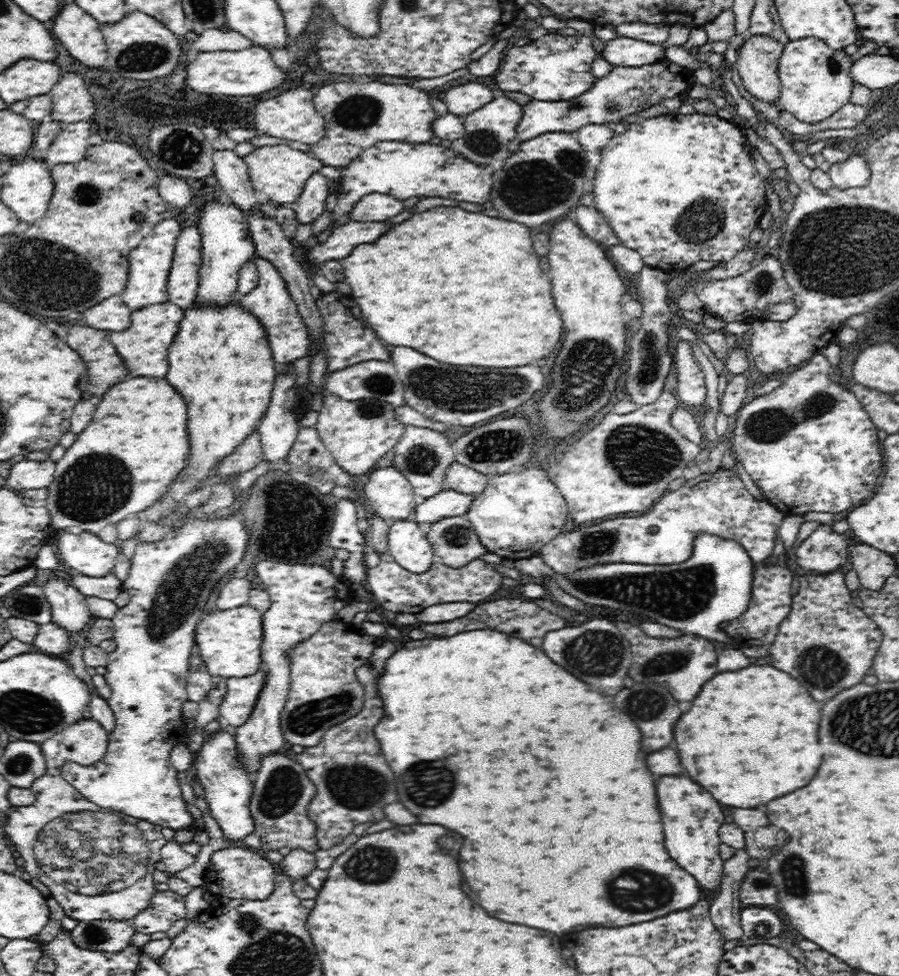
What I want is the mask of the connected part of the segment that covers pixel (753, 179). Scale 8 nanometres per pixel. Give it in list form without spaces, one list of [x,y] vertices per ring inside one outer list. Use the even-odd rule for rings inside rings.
[[[682,110],[675,114],[670,113],[656,118],[648,118],[640,123],[630,122],[624,134],[614,134],[612,140],[606,144],[602,150],[602,162],[596,168],[593,180],[593,202],[595,207],[602,213],[602,216],[610,222],[612,230],[620,239],[620,245],[627,246],[640,253],[644,264],[656,267],[667,273],[673,270],[684,270],[689,268],[695,262],[700,260],[713,260],[719,265],[730,260],[744,250],[745,246],[753,239],[751,232],[759,226],[760,218],[768,208],[768,199],[766,198],[765,182],[760,178],[760,174],[754,165],[752,158],[752,147],[744,134],[742,127],[739,127],[732,121],[723,120],[717,115],[707,116],[706,114],[697,114],[690,110]]]

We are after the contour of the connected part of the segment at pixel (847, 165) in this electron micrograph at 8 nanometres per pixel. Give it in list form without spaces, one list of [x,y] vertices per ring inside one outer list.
[[[864,156],[848,157],[844,162],[832,163],[829,176],[833,187],[844,190],[856,187],[866,187],[871,171]]]

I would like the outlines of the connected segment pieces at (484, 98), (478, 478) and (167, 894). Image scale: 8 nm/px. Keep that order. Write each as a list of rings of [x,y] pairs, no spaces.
[[[468,82],[452,87],[445,92],[443,98],[451,114],[464,117],[486,107],[495,97],[486,84]]]
[[[454,462],[447,468],[445,481],[448,488],[458,493],[476,496],[486,488],[489,476]]]
[[[156,891],[148,906],[130,919],[138,933],[164,935],[177,920],[186,914],[185,896],[174,891]]]

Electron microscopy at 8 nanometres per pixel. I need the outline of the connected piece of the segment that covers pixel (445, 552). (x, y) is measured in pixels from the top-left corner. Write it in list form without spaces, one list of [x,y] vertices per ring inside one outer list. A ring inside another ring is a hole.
[[[466,516],[446,518],[425,529],[427,540],[434,550],[434,563],[462,568],[488,553]]]

